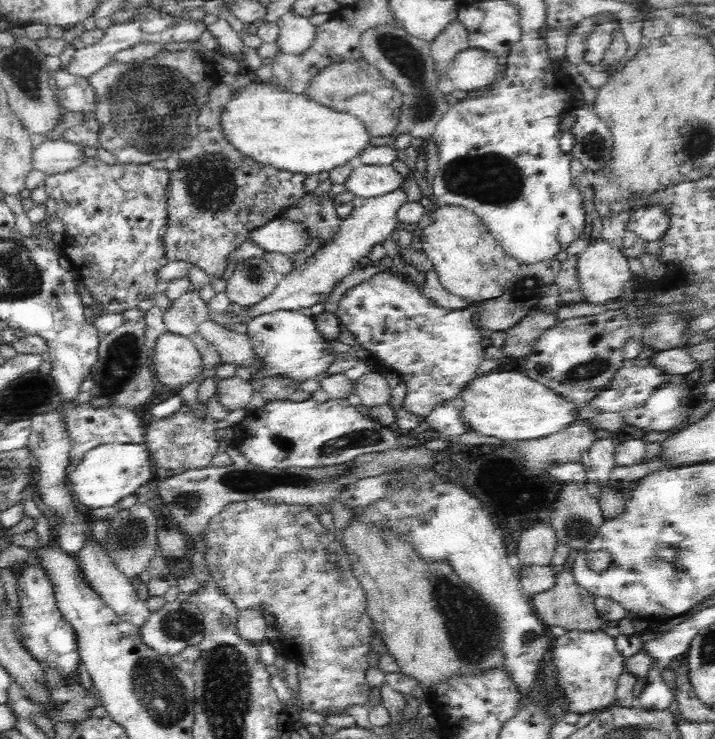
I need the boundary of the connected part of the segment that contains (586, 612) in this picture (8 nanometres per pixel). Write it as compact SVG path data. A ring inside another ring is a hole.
M564 568L556 576L556 586L542 594L530 596L530 603L537 617L549 627L560 626L564 630L578 632L598 632L604 627L605 621L601 618L593 603L593 595L578 586L573 572Z

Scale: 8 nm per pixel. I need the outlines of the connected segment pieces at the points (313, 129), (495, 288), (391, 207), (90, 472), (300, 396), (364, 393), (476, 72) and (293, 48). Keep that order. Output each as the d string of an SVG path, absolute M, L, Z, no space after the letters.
M252 81L236 91L234 98L224 106L220 123L222 123L226 138L240 153L257 163L294 174L318 175L320 172L332 172L346 164L350 164L353 169L358 168L362 165L360 158L364 150L372 146L370 140L373 134L358 117L322 106L303 94L280 92L268 82Z
M460 206L439 207L431 214L431 221L430 225L422 230L422 235L418 240L422 242L422 252L428 256L446 293L456 296L468 304L479 305L502 296L507 285L518 277L520 265L512 257L508 257L501 244L492 237L488 228L482 224L480 217L476 216L474 212Z
M404 187L388 192L386 196L378 196L370 200L363 201L362 206L354 210L341 221L340 228L329 241L326 241L318 251L300 264L296 270L290 272L286 277L279 279L278 287L274 293L258 305L248 306L246 310L238 313L214 313L208 310L210 318L232 331L243 331L245 324L259 314L278 311L309 311L315 304L323 304L334 289L342 282L342 278L350 276L360 267L360 260L368 258L374 246L383 244L386 239L391 238L391 233L399 228L397 223L398 207L407 200L407 193Z
M110 443L92 448L90 452L84 454L82 462L76 465L76 469L67 474L67 482L72 484L74 492L73 498L85 511L116 506L126 496L134 495L142 484L152 484L155 481L150 455L146 443Z
M250 379L249 384L253 386L253 391L246 410L262 408L262 406L271 400L298 402L310 400L312 392L318 390L312 384L312 380L308 380L304 384L298 384L298 386L295 386L295 384L286 386L286 382L283 379Z
M368 372L356 380L354 394L362 406L372 408L372 406L390 405L392 390L380 372Z
M468 48L456 55L447 75L456 90L482 90L494 83L499 64L493 52Z
M292 8L277 21L280 37L276 40L279 52L303 53L316 38L316 27L309 18L300 16Z

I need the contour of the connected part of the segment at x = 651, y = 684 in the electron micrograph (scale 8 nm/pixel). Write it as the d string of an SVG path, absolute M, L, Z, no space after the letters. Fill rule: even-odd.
M651 668L636 705L645 710L667 710L674 701L675 691L662 680L660 672Z

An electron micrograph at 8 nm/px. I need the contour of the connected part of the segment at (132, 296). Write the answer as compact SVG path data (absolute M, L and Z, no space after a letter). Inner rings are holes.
M85 156L83 161L72 170L64 173L54 173L45 177L44 190L47 196L50 196L56 202L56 214L62 220L64 225L64 240L60 243L64 252L64 262L66 265L78 273L81 283L89 293L104 305L104 308L109 313L122 314L126 310L136 309L138 304L143 300L150 299L159 289L159 281L156 276L159 276L158 270L166 265L169 261L165 247L162 244L161 230L167 224L167 190L169 183L169 171L166 169L158 169L148 164L106 164L99 157Z

